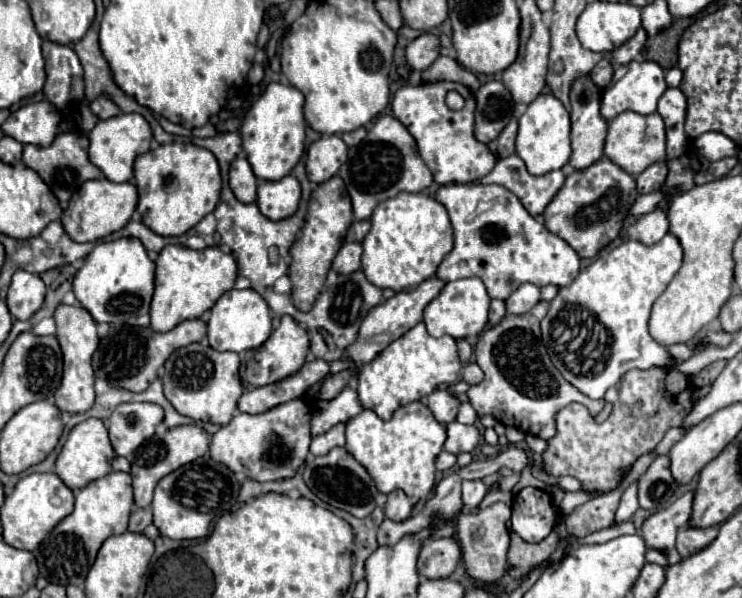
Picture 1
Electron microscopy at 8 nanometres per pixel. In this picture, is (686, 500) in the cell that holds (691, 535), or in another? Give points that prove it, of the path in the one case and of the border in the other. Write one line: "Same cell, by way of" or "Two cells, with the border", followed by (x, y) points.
Two cells, with the border (683, 557), (680, 556), (680, 553), (678, 552), (678, 549), (675, 545), (675, 541), (677, 531), (680, 528), (689, 525)

